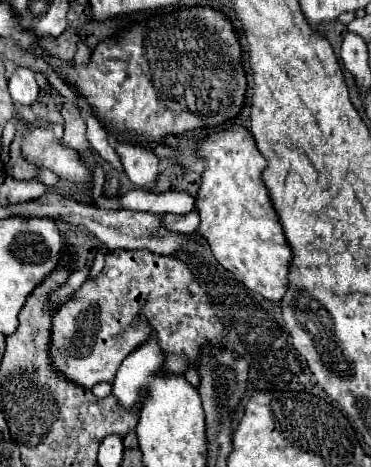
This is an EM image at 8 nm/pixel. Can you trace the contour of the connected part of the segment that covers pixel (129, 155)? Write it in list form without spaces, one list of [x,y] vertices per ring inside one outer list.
[[[114,142],[114,150],[118,152],[124,164],[124,172],[132,184],[146,188],[158,180],[159,159],[152,150],[144,150],[126,142]]]

